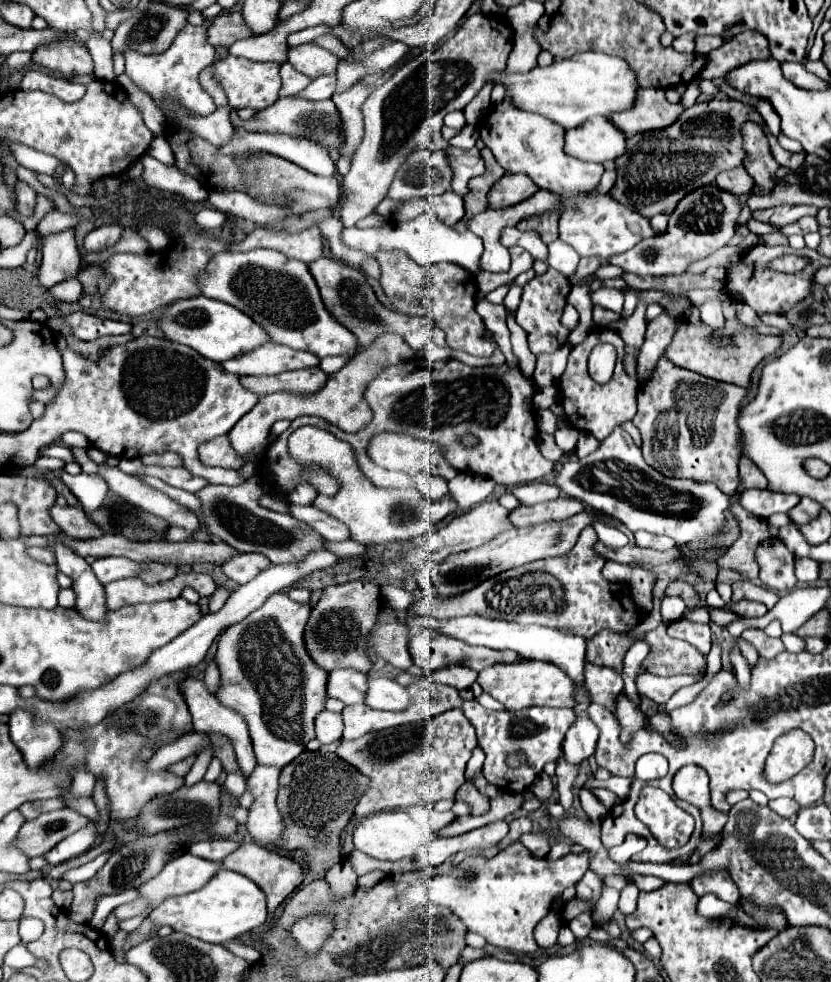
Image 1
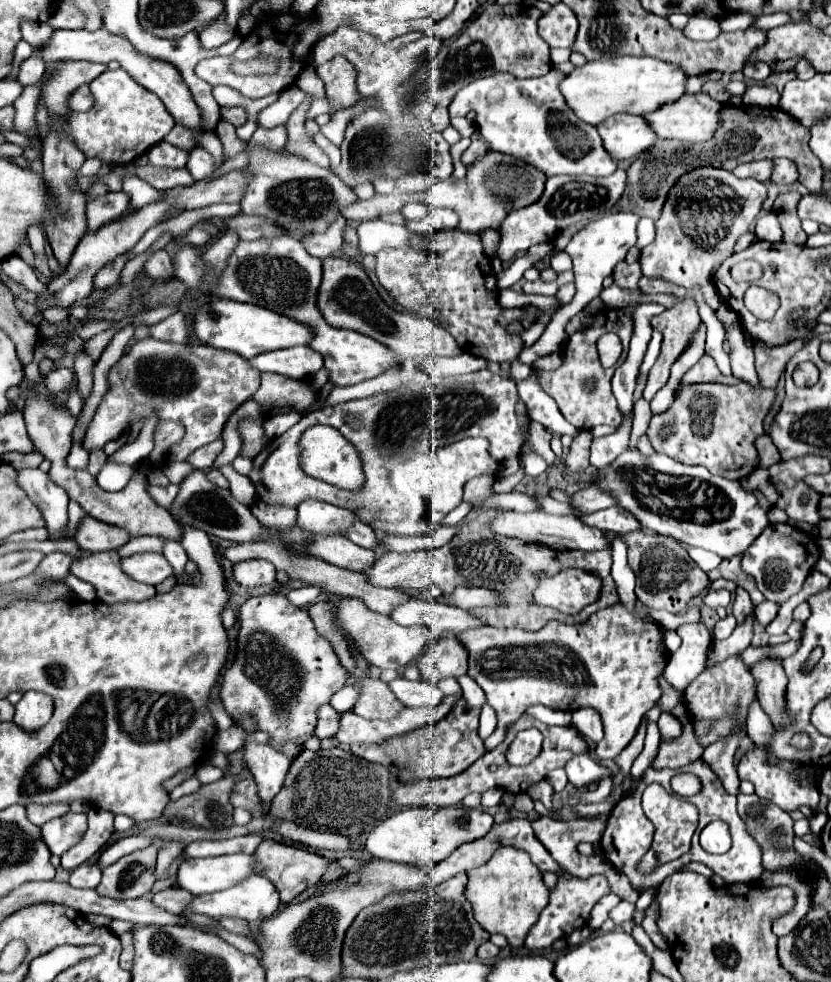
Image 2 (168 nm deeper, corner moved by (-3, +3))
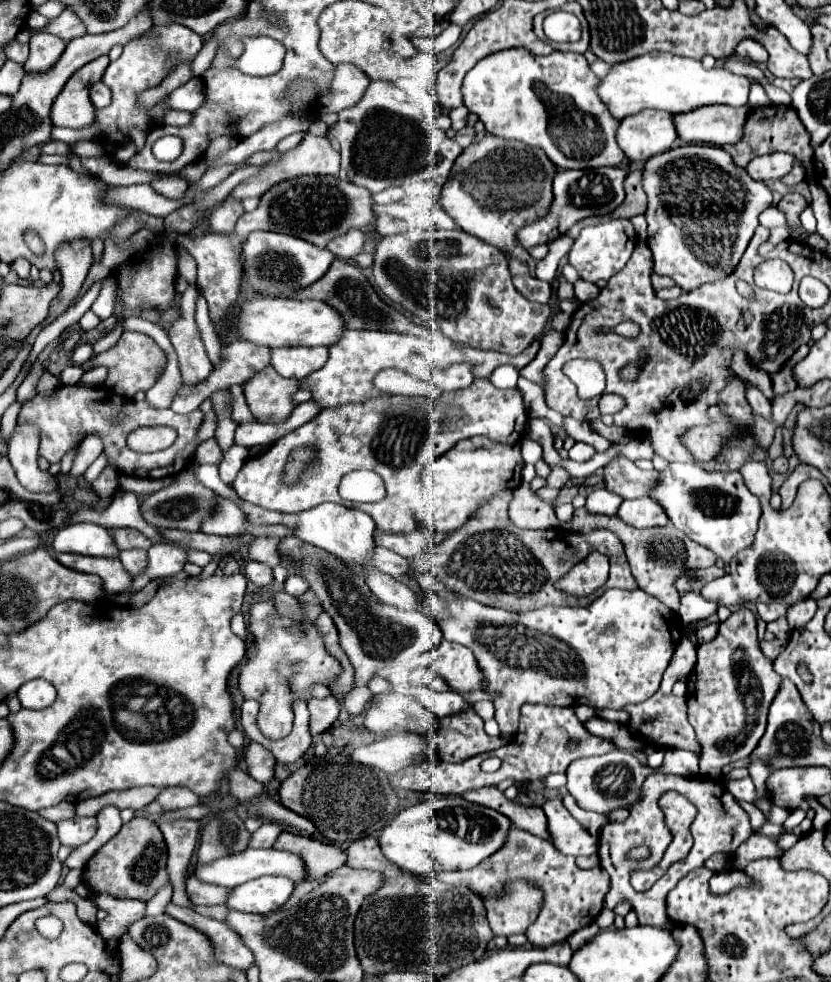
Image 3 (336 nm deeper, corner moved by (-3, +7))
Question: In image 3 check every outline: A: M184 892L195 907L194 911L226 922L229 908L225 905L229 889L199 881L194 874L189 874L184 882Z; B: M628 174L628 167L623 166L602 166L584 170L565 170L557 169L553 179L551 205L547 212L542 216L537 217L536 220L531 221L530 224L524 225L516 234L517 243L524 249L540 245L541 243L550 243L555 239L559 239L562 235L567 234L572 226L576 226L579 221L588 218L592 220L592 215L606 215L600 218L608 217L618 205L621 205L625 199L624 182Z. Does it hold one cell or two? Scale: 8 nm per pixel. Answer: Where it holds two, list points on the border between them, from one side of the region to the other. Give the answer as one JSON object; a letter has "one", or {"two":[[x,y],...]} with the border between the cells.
{"A":{"two":[[224,904],[209,905],[195,906]]},"B":"one"}

